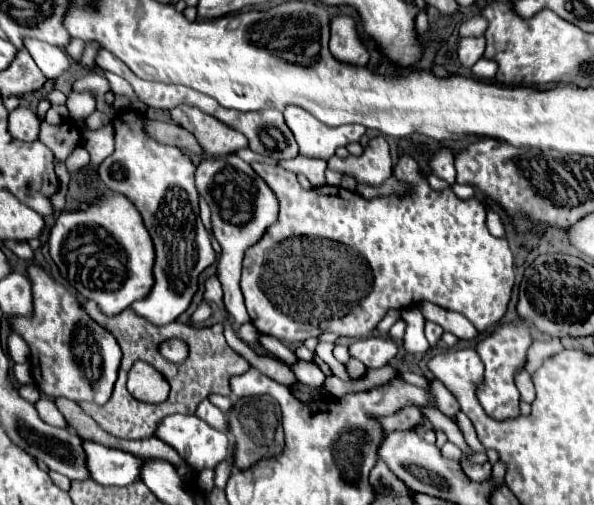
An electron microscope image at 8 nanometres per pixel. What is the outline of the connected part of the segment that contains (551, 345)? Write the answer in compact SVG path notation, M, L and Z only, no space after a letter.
M552 338L552 340L548 340L548 342L534 340L532 346L528 348L528 358L526 358L524 370L532 374L532 372L544 362L546 356L554 356L554 354L558 354L558 352L562 352L562 350L564 350L564 348L562 348L562 344L560 344L558 338Z

